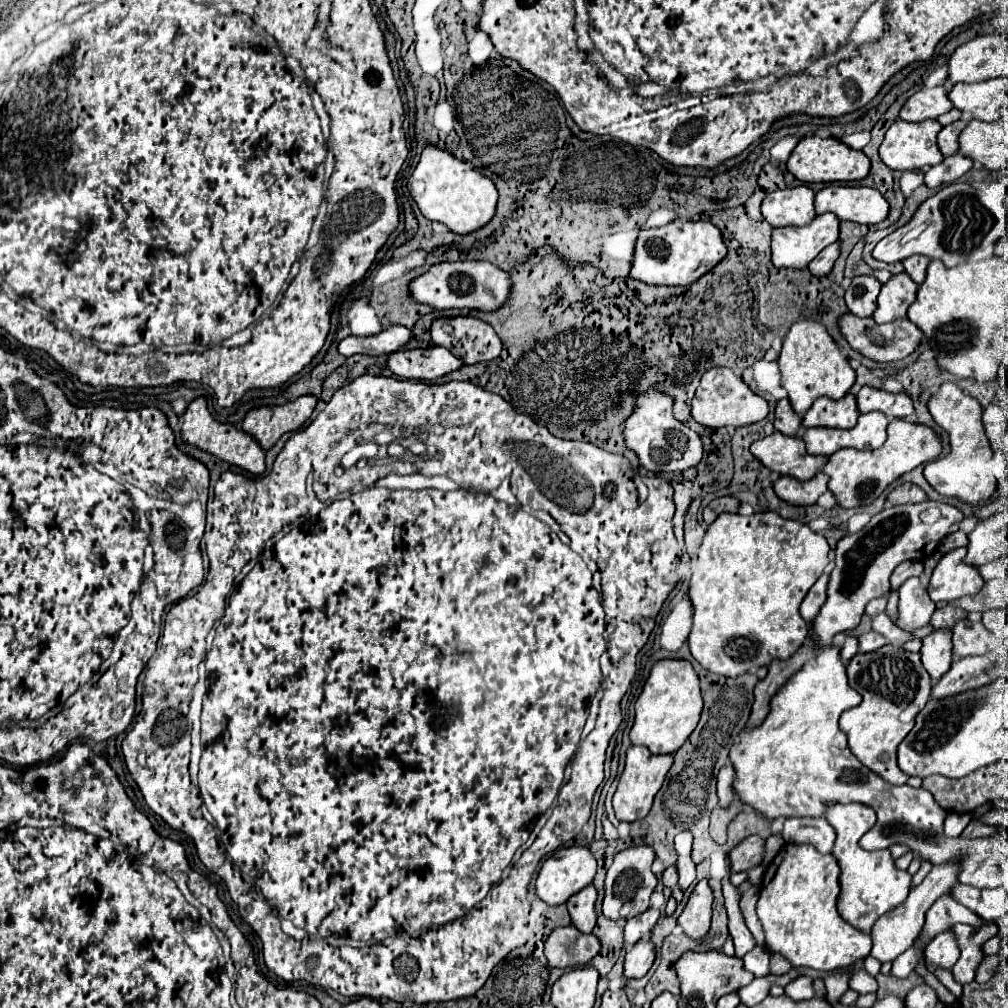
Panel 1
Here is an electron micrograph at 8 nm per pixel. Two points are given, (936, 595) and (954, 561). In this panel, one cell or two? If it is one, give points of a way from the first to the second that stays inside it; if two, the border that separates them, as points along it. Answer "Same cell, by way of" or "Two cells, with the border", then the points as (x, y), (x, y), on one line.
Same cell, by way of (941, 593)

